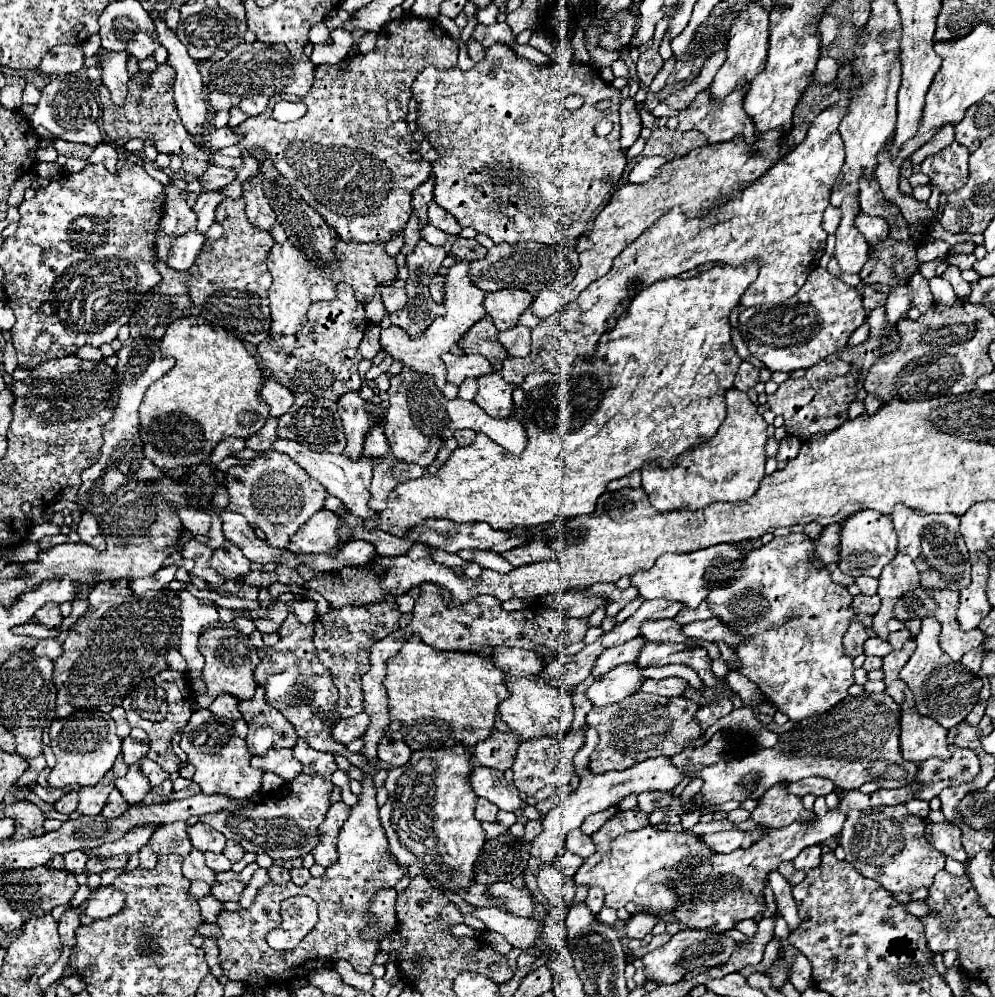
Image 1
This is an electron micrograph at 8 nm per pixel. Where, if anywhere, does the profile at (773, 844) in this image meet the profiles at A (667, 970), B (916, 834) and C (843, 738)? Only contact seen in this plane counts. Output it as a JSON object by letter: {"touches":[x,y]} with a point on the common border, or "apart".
{"A":{"touches":[703,930]},"B":{"touches":[864,809]},"C":{"touches":[898,787]}}

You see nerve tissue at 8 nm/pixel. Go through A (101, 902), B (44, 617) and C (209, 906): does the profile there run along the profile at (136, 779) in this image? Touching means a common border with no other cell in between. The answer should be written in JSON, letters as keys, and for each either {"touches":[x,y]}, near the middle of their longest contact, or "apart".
{"A":"apart","B":"apart","C":"apart"}

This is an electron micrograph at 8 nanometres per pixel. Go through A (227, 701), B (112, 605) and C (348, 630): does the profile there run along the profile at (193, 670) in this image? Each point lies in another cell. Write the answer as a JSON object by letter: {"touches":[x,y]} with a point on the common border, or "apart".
{"A":"apart","B":{"touches":[180,615]},"C":"apart"}

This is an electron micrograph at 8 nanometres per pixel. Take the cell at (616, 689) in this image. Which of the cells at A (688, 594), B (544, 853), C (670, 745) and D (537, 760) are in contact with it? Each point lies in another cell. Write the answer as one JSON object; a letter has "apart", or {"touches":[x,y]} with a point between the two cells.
{"A":"apart","B":{"touches":[588,697]},"C":{"touches":[616,702]},"D":"apart"}

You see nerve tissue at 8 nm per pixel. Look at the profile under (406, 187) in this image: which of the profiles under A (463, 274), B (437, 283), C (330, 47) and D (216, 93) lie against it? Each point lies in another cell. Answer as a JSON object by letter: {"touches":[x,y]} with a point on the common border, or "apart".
{"A":"apart","B":"apart","C":{"touches":[332,63]},"D":{"touches":[296,95]}}

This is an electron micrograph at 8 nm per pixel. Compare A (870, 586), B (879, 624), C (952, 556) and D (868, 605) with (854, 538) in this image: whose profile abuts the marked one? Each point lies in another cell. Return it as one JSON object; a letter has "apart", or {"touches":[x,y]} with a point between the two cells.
{"A":{"touches":[866,575]},"B":{"touches":[885,565]},"C":{"touches":[895,532]},"D":"apart"}

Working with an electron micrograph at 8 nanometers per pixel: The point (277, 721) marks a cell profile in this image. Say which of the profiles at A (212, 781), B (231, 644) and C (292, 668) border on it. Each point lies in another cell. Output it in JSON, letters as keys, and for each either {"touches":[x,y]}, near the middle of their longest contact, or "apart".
{"A":{"touches":[247,747]},"B":{"touches":[251,696]},"C":{"touches":[277,710]}}

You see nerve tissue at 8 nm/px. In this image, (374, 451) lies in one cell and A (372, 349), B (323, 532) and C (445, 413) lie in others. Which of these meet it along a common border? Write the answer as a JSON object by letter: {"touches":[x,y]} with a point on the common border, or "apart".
{"A":"apart","B":"apart","C":{"touches":[386,437]}}

